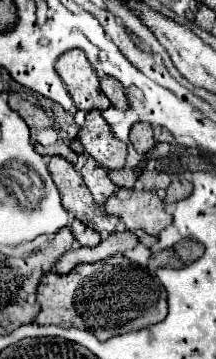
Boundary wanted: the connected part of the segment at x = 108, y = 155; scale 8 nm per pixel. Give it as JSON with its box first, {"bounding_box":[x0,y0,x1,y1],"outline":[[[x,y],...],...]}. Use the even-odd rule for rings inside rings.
{"bounding_box":[78,109,126,169],"outline":[[[98,109],[86,113],[78,139],[84,145],[84,151],[90,153],[104,169],[122,169],[126,165],[126,143],[114,137]]]}

